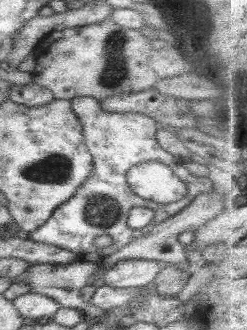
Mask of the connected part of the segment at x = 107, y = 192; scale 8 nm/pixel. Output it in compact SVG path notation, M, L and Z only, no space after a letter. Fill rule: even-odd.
M89 97L72 98L70 107L81 125L82 141L91 156L92 170L75 190L73 197L57 207L41 227L28 234L29 241L60 248L73 254L83 254L86 258L109 256L135 238L151 231L151 228L159 225L165 218L179 213L195 196L209 192L217 185L218 172L199 178L192 176L180 159L167 154L167 151L157 144L153 136L158 126L151 117L101 110L98 100ZM147 161L156 161L167 167L177 166L177 177L185 184L186 194L179 200L165 205L150 203L135 196L126 184L126 173L133 166ZM135 206L149 208L154 213L151 221L140 230L132 230L126 224L127 213ZM101 235L111 238L111 245L105 250L93 245L94 240Z

